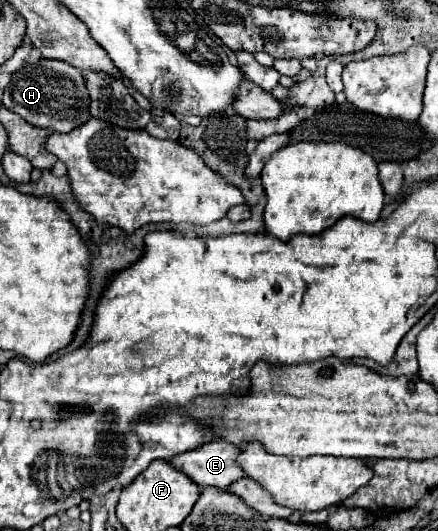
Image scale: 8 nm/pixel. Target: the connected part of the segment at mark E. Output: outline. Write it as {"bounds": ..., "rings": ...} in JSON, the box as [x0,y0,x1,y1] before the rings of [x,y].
{"bounds":[170,439,244,489],"rings":[[[216,439],[210,441],[208,445],[200,445],[198,449],[190,451],[190,453],[182,453],[178,457],[170,459],[170,465],[182,473],[186,473],[192,481],[196,481],[200,487],[218,487],[218,489],[228,489],[230,483],[234,483],[236,479],[244,477],[244,471],[238,467],[236,463],[236,455],[238,455],[238,447],[230,445],[224,439]]]}

